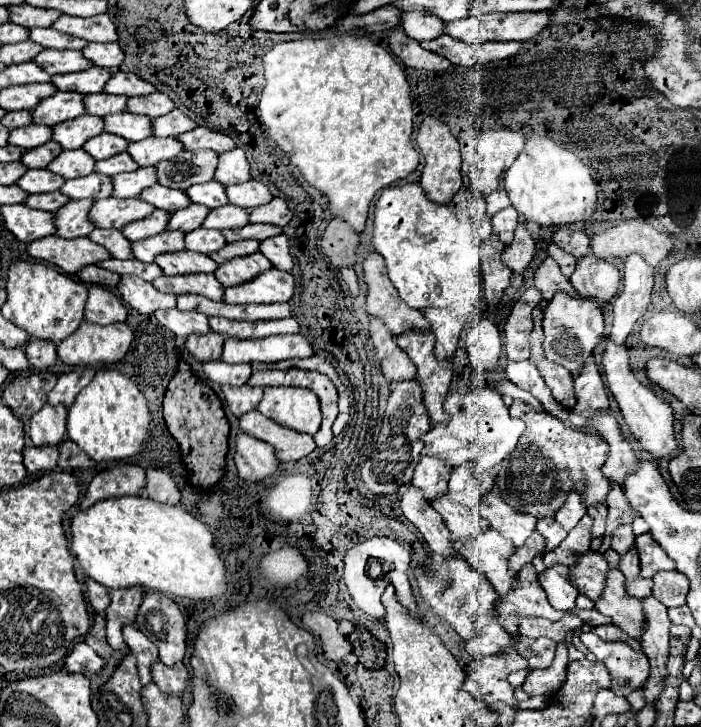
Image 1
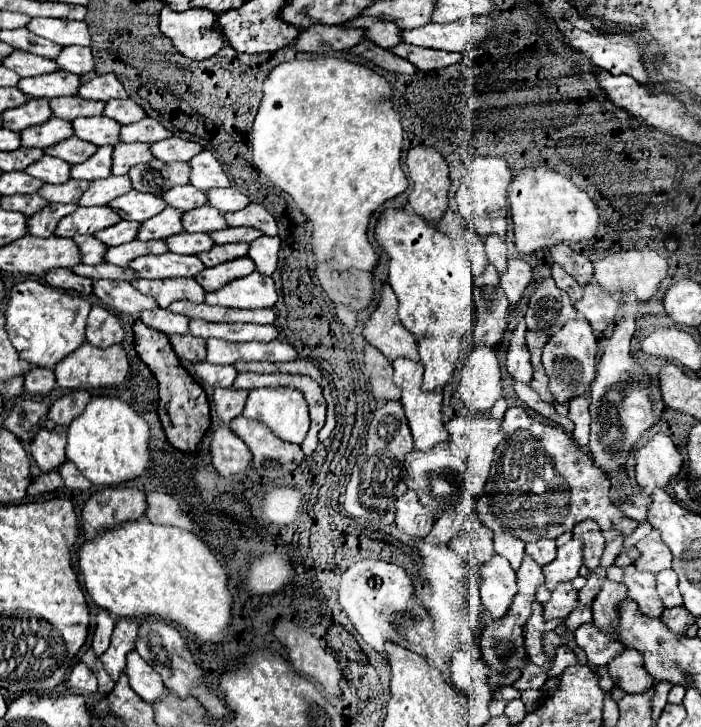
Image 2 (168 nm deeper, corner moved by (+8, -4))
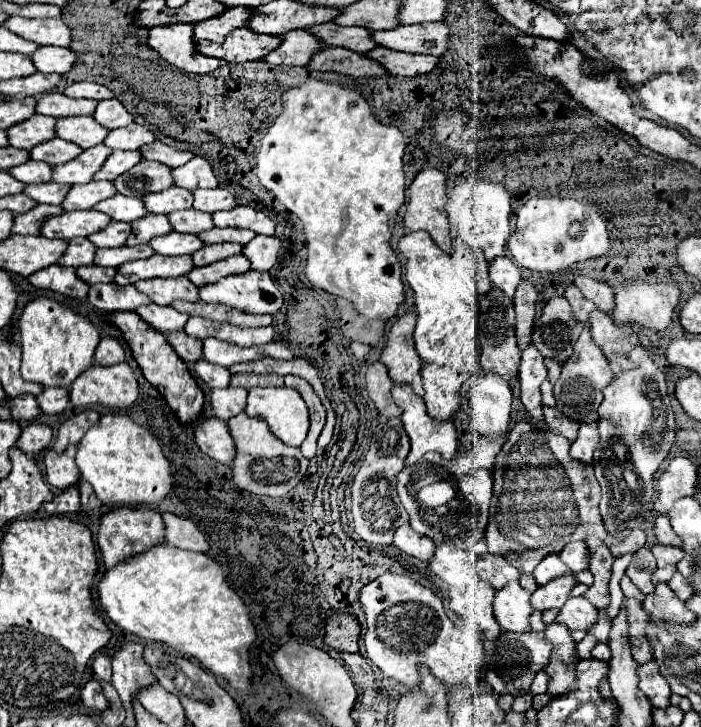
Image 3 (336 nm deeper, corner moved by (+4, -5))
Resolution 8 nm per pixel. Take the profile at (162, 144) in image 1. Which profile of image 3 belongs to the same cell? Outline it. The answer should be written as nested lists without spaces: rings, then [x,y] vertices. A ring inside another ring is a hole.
[[[112,151],[112,155],[106,159],[102,171],[96,173],[96,179],[114,181],[118,175],[126,173],[128,169],[132,169],[132,165],[136,165],[140,161],[142,161],[140,151]]]

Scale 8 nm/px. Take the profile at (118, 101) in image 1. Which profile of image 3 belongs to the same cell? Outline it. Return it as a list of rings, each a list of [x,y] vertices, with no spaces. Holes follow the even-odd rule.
[[[48,93],[38,97],[36,113],[62,119],[72,115],[92,115],[96,105],[98,101],[94,99],[72,99],[72,97],[66,97],[64,93]]]

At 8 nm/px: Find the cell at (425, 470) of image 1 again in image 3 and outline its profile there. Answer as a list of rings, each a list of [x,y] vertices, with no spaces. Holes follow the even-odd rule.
[[[404,523],[396,529],[394,533],[394,545],[402,549],[404,553],[420,559],[420,561],[430,561],[434,553],[434,541],[428,535],[416,533],[410,523]]]

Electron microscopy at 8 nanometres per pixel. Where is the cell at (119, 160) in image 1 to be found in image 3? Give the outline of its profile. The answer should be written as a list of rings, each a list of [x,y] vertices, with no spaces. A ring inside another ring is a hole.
[[[104,143],[86,149],[82,155],[78,155],[76,159],[72,159],[72,163],[64,163],[54,167],[56,171],[56,179],[58,183],[90,183],[94,173],[100,171],[100,167],[104,165],[104,161],[108,159],[108,155],[112,153],[110,147],[106,147]]]

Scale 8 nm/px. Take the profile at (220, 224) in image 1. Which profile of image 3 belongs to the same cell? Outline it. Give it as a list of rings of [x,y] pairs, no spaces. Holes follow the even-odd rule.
[[[184,209],[184,211],[174,211],[168,215],[174,231],[180,233],[202,233],[208,229],[214,229],[214,221],[210,213],[204,211],[196,211],[196,209]]]

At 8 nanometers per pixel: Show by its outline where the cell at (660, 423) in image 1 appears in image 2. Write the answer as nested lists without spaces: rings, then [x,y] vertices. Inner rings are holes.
[[[660,434],[660,438],[652,438],[648,442],[648,446],[642,446],[636,452],[636,480],[638,480],[638,486],[642,488],[642,492],[646,496],[652,496],[652,492],[656,488],[666,488],[672,480],[676,480],[676,476],[682,470],[682,464],[684,464],[684,458],[678,452],[678,448],[674,446],[674,442],[666,434]]]

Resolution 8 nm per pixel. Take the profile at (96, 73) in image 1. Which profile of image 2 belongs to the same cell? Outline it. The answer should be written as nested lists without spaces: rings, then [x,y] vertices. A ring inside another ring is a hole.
[[[56,70],[52,74],[20,78],[18,90],[32,98],[56,98],[56,96],[74,96],[80,88],[80,76]]]

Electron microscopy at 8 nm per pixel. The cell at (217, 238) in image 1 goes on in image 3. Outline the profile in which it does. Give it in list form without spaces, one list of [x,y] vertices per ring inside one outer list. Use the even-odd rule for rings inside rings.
[[[170,231],[168,235],[156,237],[152,239],[152,249],[160,255],[174,255],[170,251],[176,251],[176,255],[192,255],[196,253],[200,247],[204,247],[204,241],[198,239],[196,235],[188,235],[188,233],[176,233]]]

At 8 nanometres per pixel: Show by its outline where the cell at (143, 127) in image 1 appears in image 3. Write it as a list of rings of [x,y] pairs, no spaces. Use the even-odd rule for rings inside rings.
[[[68,117],[56,121],[56,135],[80,145],[82,149],[88,149],[102,143],[108,135],[108,129],[96,123],[94,117]]]

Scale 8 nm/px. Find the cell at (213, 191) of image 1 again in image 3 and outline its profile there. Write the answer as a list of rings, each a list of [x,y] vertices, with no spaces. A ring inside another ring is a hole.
[[[170,187],[152,195],[146,195],[144,205],[150,213],[172,213],[176,209],[190,209],[194,203],[194,195],[190,191],[184,191],[182,187]]]

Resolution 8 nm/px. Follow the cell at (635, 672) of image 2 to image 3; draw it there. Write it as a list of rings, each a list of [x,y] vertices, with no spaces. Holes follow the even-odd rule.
[[[648,667],[644,673],[640,673],[640,691],[650,699],[654,707],[668,707],[670,705],[670,687],[668,681],[660,675],[660,671]]]

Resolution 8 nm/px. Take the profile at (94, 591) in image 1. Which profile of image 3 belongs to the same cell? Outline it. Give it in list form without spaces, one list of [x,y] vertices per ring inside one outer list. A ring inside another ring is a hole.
[[[100,653],[100,655],[94,659],[92,669],[94,669],[94,673],[96,673],[100,679],[110,681],[110,675],[112,675],[112,671],[110,671],[110,657],[108,657],[106,653]]]

